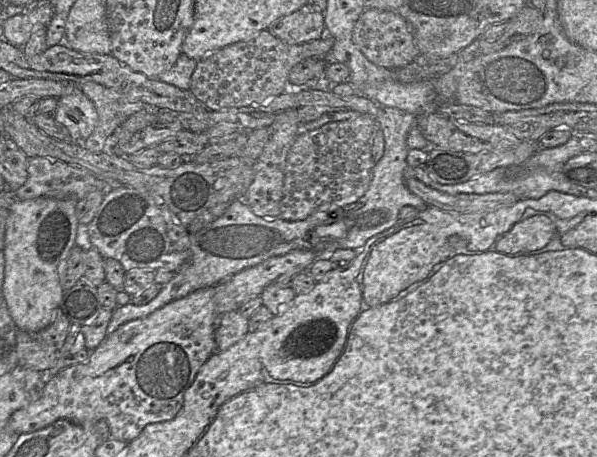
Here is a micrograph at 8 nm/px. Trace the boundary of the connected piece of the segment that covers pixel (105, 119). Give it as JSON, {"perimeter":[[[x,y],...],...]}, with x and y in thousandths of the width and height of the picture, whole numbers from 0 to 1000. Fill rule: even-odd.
{"perimeter":[[[144,179],[129,190],[157,225],[164,265],[156,291],[139,319],[156,333],[178,330],[184,302],[219,252],[245,230],[218,223],[201,204],[159,179]]]}

